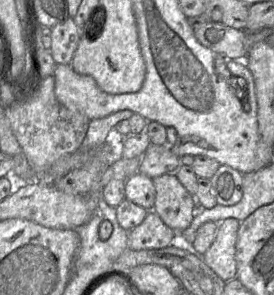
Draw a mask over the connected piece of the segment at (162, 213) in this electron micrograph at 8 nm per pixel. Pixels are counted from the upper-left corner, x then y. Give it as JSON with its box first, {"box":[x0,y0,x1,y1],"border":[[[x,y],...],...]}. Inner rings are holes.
{"box":[152,174,206,232],"border":[[[164,174],[152,180],[155,187],[153,210],[175,232],[187,229],[194,216],[206,209],[198,205],[175,174]]]}

